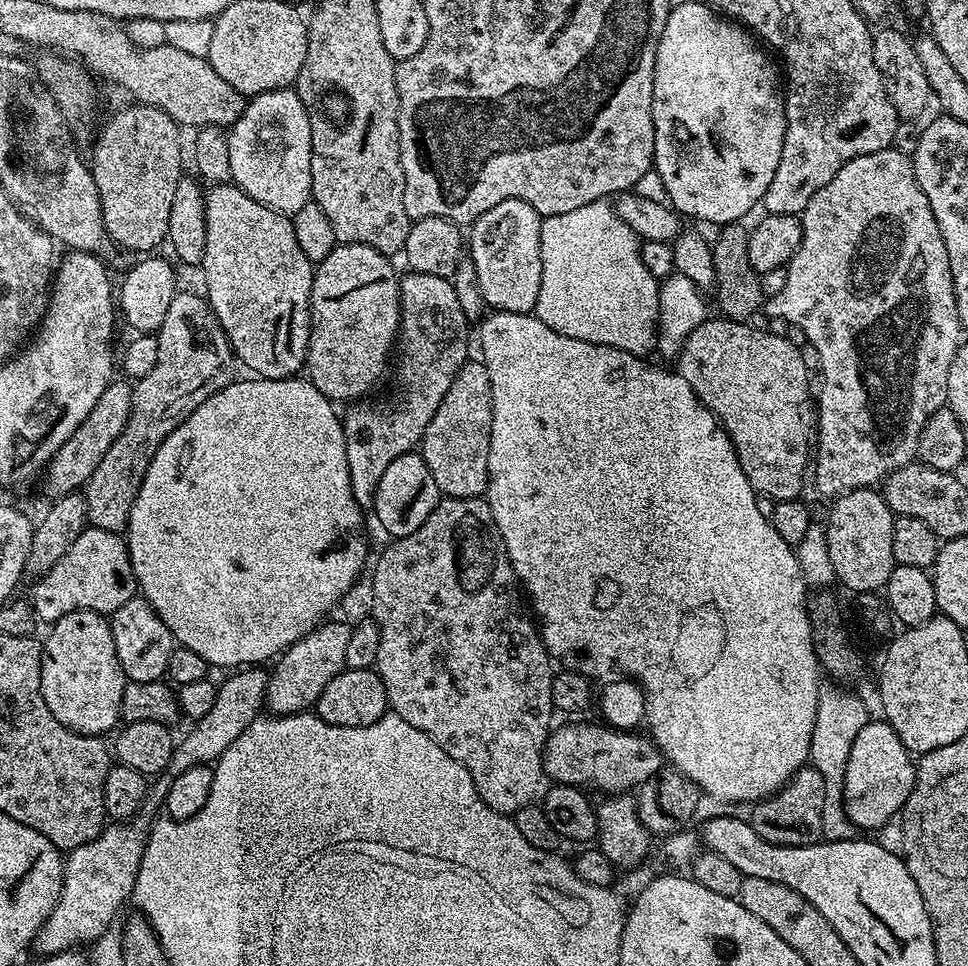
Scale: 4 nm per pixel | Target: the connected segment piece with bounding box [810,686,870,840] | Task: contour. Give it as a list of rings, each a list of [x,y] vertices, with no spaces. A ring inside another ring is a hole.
[[[828,686],[821,687],[818,698],[818,714],[814,722],[811,767],[817,768],[826,781],[826,806],[822,810],[822,830],[829,840],[847,840],[853,835],[854,825],[844,810],[844,775],[846,762],[850,758],[850,746],[858,738],[858,730],[866,726],[870,719],[868,708],[860,696],[852,692],[835,692]]]

